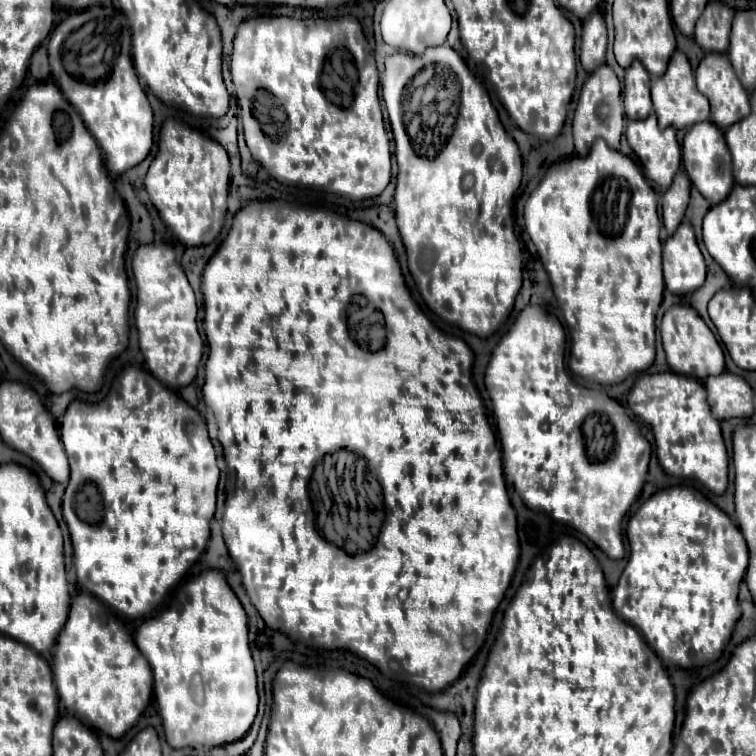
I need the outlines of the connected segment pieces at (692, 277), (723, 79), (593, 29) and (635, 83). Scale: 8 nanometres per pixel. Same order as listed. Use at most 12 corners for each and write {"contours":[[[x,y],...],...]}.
{"contours":[[[688,222],[664,242],[666,290],[704,286],[706,264]],[[706,54],[696,70],[712,122],[724,128],[750,110],[748,92],[726,54]],[[600,12],[584,20],[580,62],[592,72],[606,62],[606,22]],[[632,62],[624,76],[630,120],[652,112],[650,74]]]}

